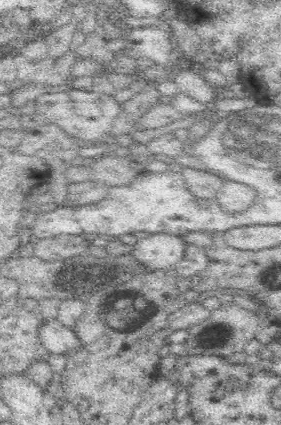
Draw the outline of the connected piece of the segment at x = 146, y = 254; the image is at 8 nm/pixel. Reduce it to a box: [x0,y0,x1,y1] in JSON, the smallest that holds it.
[132,234,184,270]

